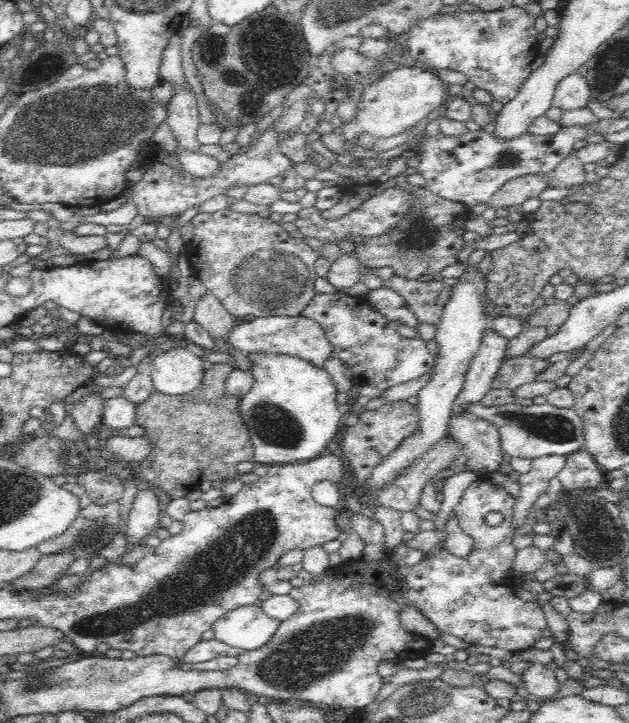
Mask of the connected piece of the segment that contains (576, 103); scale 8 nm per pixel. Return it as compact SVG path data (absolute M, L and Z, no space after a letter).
M574 74L564 78L556 88L553 103L560 110L574 110L574 108L584 108L590 100L590 88L582 74Z

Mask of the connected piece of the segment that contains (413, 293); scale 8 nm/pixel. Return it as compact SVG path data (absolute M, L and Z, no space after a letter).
M364 266L360 280L366 284L368 291L379 288L392 289L402 297L402 301L420 324L431 324L436 328L451 297L450 288L442 280L425 283L396 275L383 280L370 273L370 269Z

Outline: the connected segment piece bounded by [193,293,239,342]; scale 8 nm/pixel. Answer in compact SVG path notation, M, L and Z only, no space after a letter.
M210 293L196 300L193 318L213 340L224 340L224 342L229 342L227 338L239 321Z

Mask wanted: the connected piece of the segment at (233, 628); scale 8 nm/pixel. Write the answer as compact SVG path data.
M260 604L233 610L215 622L215 638L232 648L253 651L266 646L281 622L270 618Z

